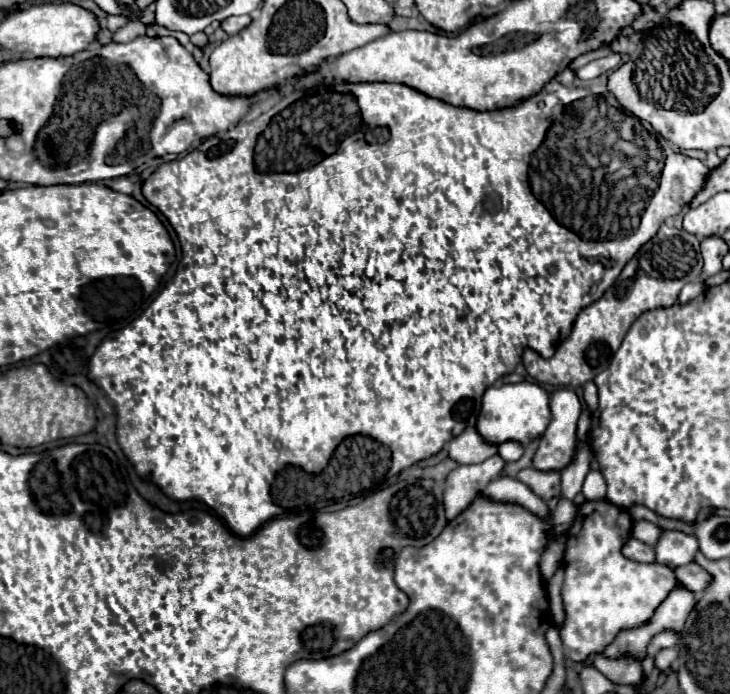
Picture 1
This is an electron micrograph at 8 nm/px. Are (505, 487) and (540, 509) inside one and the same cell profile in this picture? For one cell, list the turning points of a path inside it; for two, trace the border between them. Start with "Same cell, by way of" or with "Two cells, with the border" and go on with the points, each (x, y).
Same cell, by way of (523, 497)

